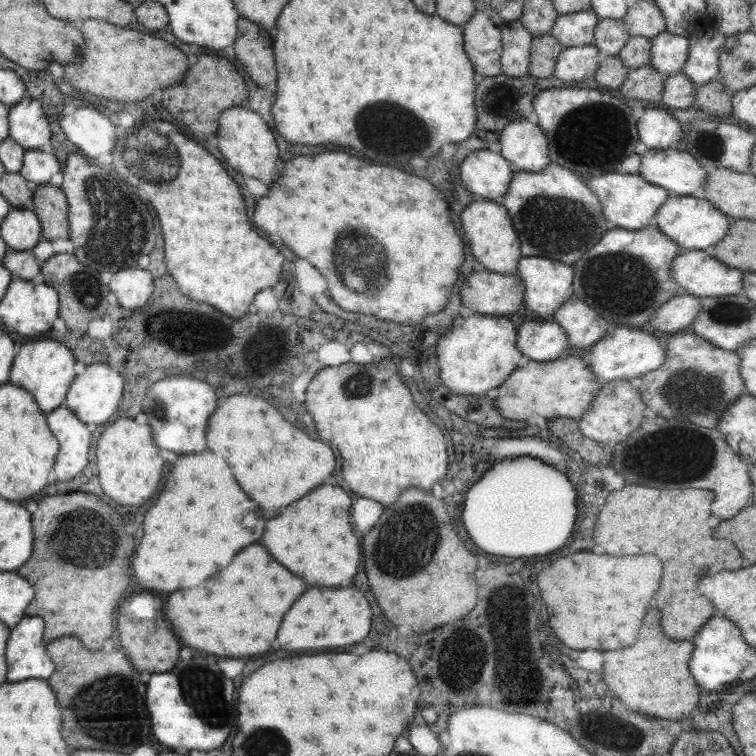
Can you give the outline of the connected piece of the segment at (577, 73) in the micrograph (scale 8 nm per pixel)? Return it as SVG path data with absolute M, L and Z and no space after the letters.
M595 45L572 46L563 48L556 58L553 76L563 82L579 82L593 78L601 53Z

